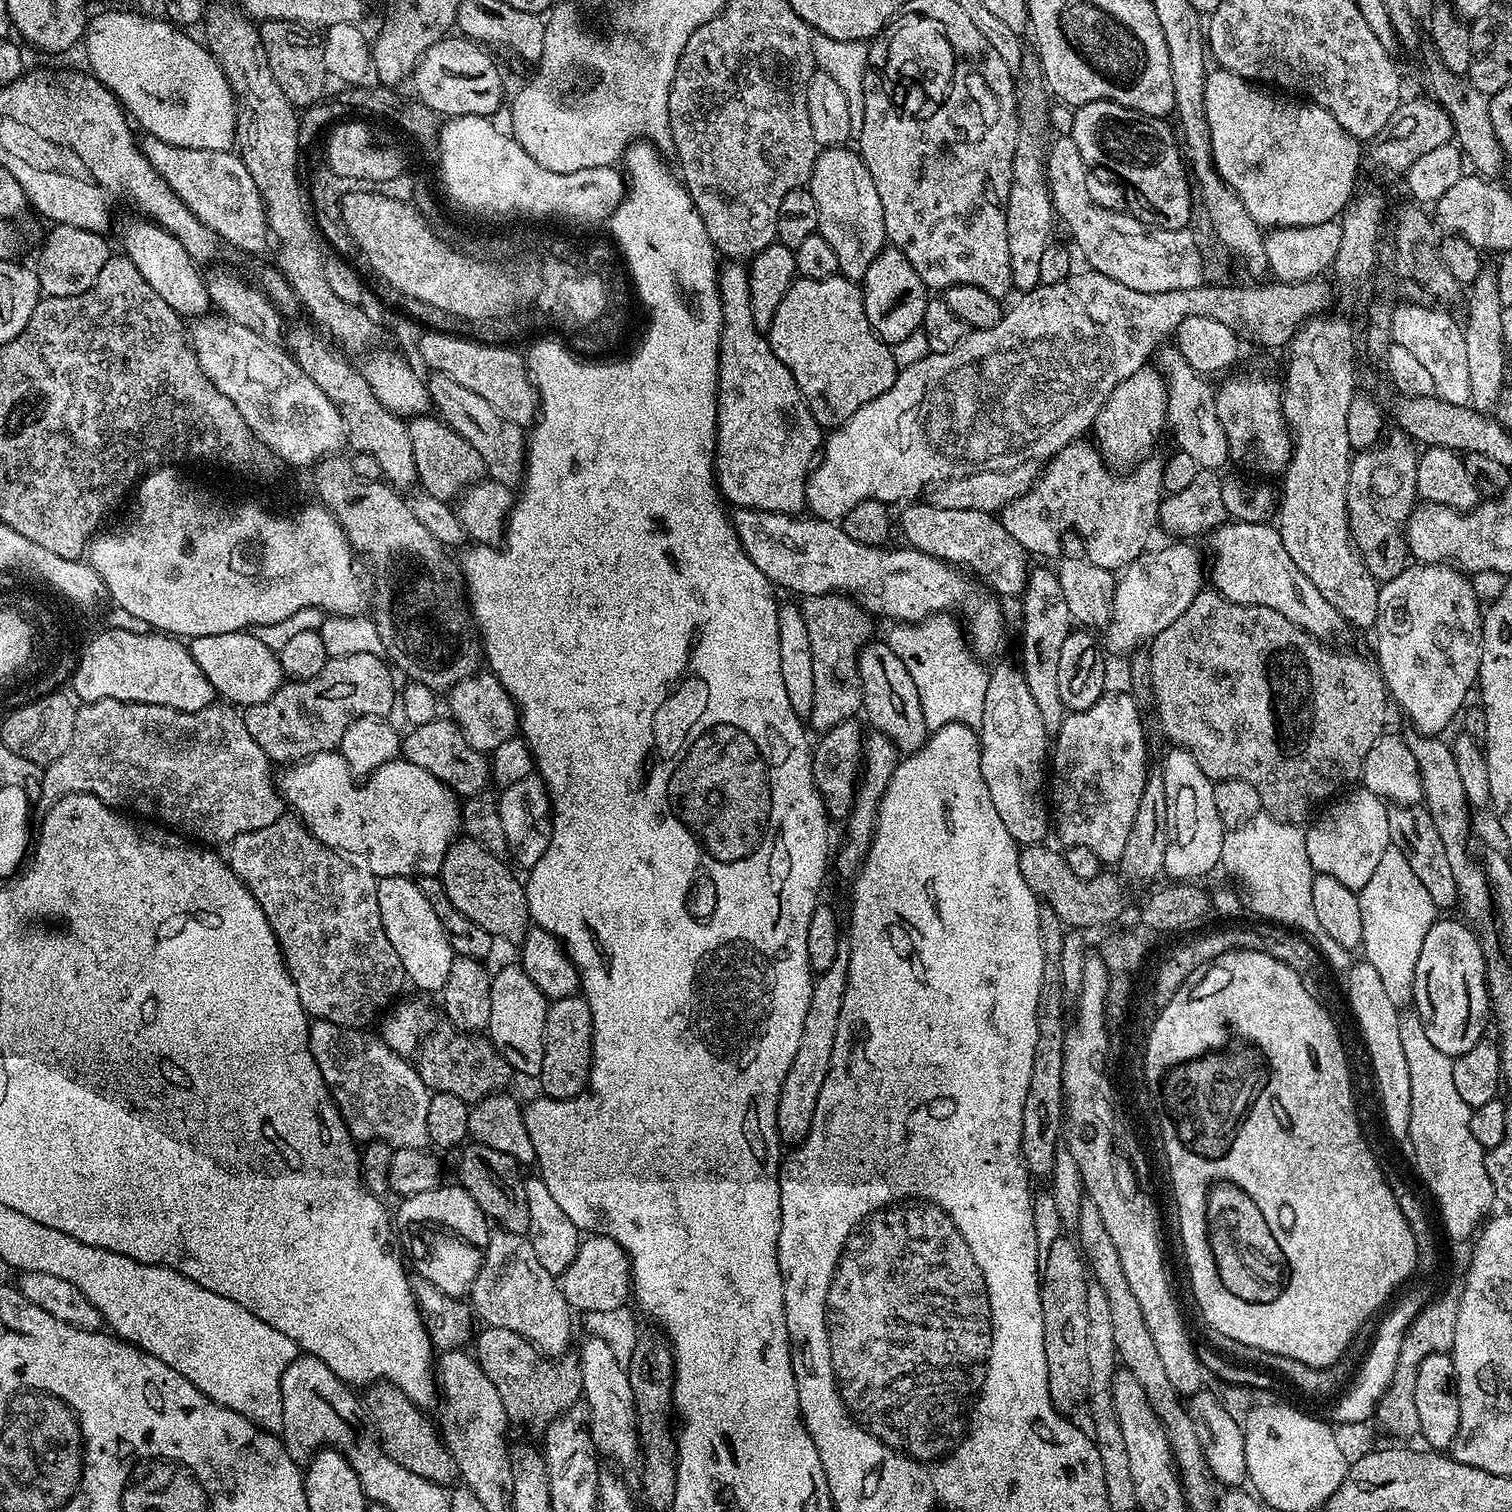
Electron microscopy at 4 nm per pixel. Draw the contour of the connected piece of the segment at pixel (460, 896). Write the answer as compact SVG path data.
M457 838L448 847L438 878L443 882L446 894L450 894L450 902L454 902L470 922L482 926L482 930L489 932L497 941L520 942L530 927L528 903L521 877L516 877L504 862L501 857L490 854L490 850L478 846L478 842Z

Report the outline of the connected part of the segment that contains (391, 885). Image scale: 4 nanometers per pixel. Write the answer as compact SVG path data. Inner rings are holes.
M381 876L376 881L378 910L382 910L382 930L390 938L390 946L398 950L398 958L404 967L405 977L416 988L424 992L443 993L446 977L454 953L438 914L430 906L426 894L422 894L419 883L411 876Z

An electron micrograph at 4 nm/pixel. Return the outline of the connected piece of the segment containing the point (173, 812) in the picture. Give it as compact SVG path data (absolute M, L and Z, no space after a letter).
M99 700L93 704L84 704L76 709L76 721L74 722L74 742L70 742L70 750L62 754L53 764L47 765L43 769L40 780L40 804L41 809L47 810L54 806L62 798L70 794L90 794L98 798L103 804L107 804L113 810L123 810L128 814L140 816L153 816L156 820L161 820L161 825L191 838L204 846L227 846L232 843L234 838L240 834L246 834L250 830L262 830L262 826L270 826L270 822L278 822L281 816L285 815L286 805L284 797L280 795L280 789L277 781L274 779L273 765L270 763L268 756L250 738L250 730L246 730L246 722L243 715L233 705L227 702L214 702L202 710L193 712L179 712L166 706L154 706L153 704L127 704L121 700Z

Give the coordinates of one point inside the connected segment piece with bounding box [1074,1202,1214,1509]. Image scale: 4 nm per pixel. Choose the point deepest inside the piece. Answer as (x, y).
(1135, 1349)

